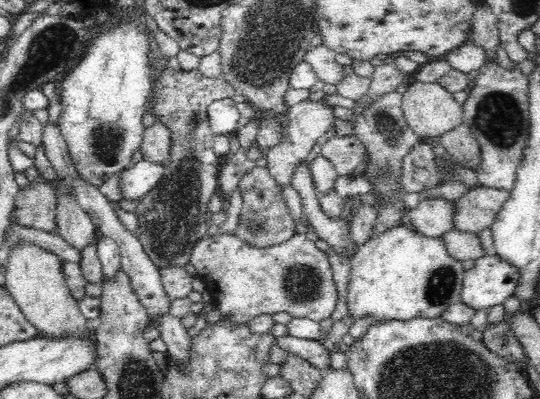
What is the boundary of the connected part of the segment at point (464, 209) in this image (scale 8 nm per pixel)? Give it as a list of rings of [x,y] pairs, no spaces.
[[[473,187],[455,200],[453,227],[459,231],[478,234],[490,228],[510,191],[499,187]]]

